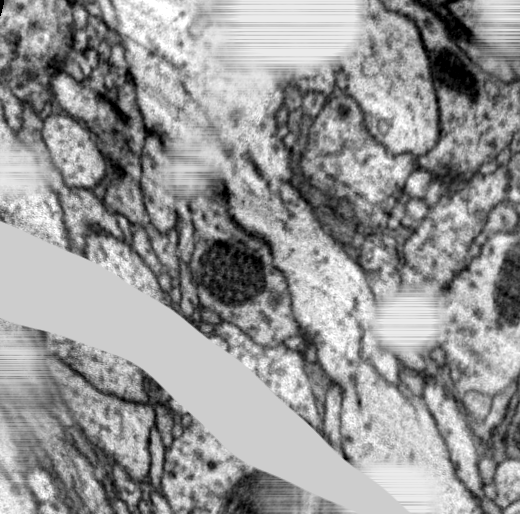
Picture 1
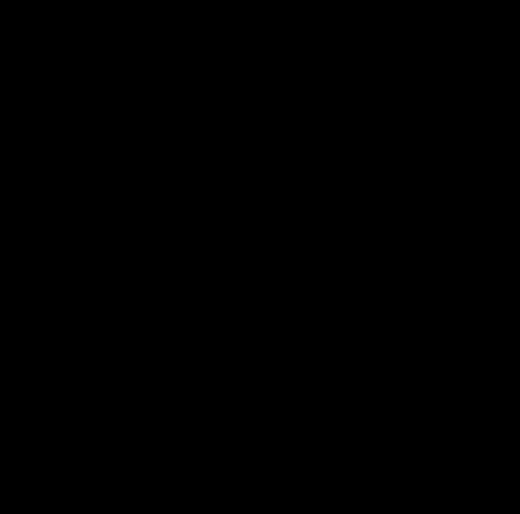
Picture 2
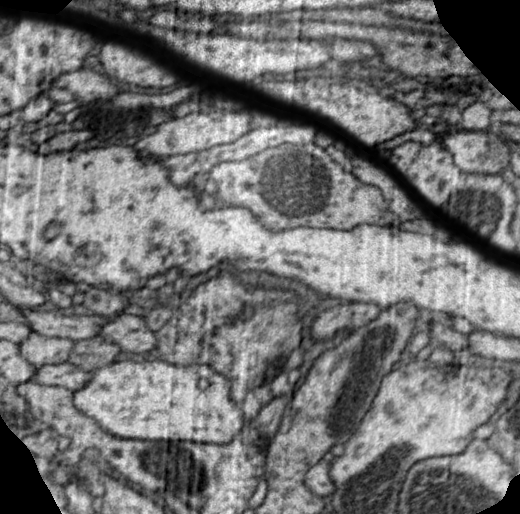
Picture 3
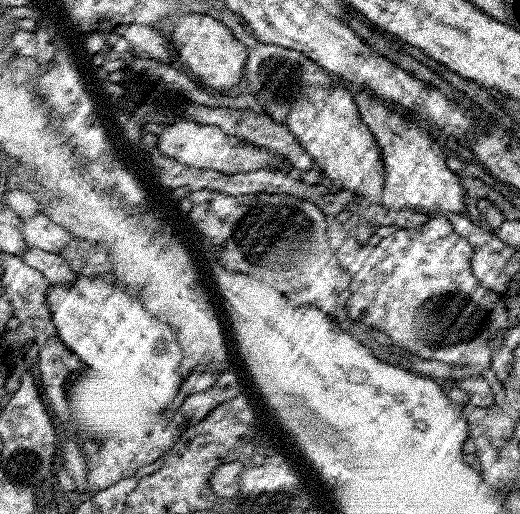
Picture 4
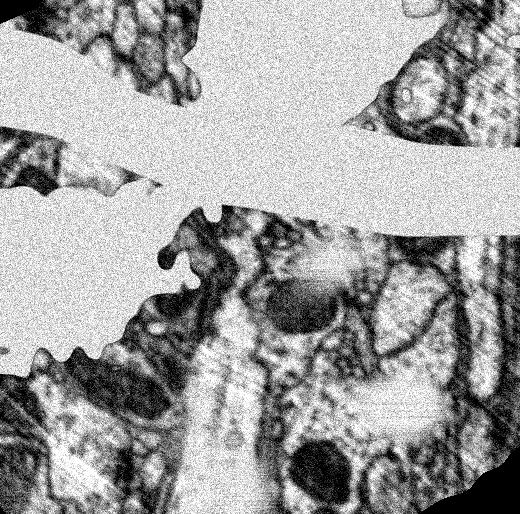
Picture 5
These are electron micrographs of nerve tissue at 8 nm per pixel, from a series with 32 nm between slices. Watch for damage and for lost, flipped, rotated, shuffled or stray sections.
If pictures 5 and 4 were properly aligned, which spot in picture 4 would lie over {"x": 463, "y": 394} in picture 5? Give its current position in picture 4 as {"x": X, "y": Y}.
{"x": 460, "y": 148}

